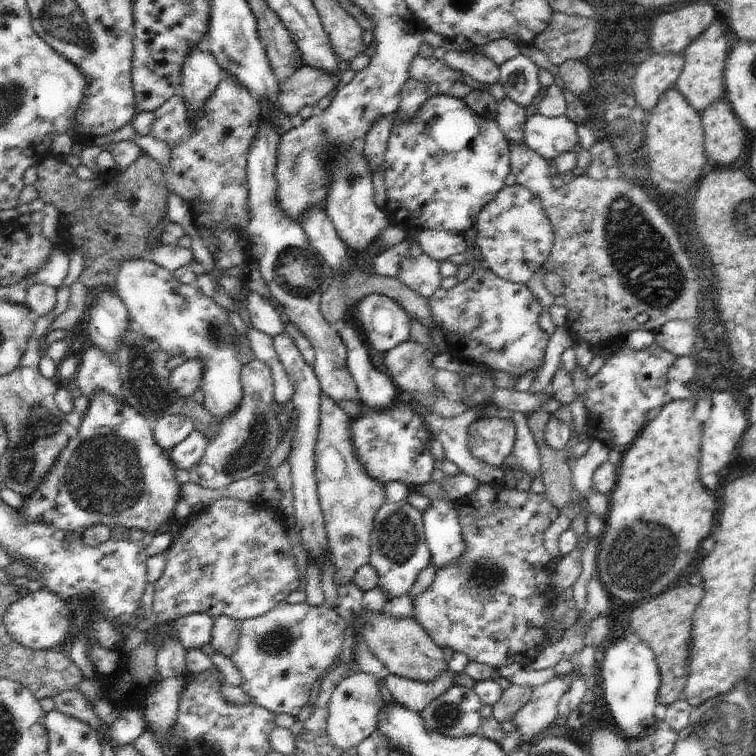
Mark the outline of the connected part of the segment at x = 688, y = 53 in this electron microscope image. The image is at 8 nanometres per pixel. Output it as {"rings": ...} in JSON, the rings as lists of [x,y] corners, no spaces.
{"rings":[[[713,22],[681,54],[685,64],[683,64],[683,70],[681,70],[679,78],[677,78],[677,82],[673,84],[673,88],[679,90],[679,94],[699,114],[705,108],[709,108],[711,104],[715,104],[719,98],[725,96],[725,84],[723,84],[723,68],[725,68],[725,60],[727,60],[727,38],[725,38],[725,32],[727,30],[723,30],[719,22]]]}

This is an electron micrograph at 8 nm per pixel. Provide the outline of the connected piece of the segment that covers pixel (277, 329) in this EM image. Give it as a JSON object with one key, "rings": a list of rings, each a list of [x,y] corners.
{"rings":[[[251,292],[245,302],[247,302],[245,308],[249,314],[251,326],[255,330],[259,330],[271,338],[277,338],[277,334],[281,334],[285,330],[285,324],[279,320],[281,310],[273,302],[259,296],[257,292]]]}

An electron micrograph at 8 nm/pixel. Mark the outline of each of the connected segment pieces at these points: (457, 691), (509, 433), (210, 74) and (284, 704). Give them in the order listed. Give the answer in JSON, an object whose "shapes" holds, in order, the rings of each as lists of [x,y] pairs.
{"shapes":[[[[455,684],[445,694],[435,698],[421,712],[421,718],[427,730],[449,738],[467,738],[479,734],[481,706],[481,700],[471,688]]],[[[479,418],[467,428],[467,450],[483,466],[499,468],[511,454],[515,442],[515,424],[511,418]]],[[[195,46],[187,52],[181,66],[181,90],[189,114],[201,110],[215,86],[221,82],[221,76],[223,70],[209,50]]],[[[279,602],[263,616],[241,620],[237,650],[229,656],[241,676],[241,690],[255,706],[261,706],[275,716],[285,714],[295,720],[307,704],[313,684],[323,678],[329,666],[337,664],[345,630],[347,622],[339,618],[331,606],[311,606],[307,602]]]]}

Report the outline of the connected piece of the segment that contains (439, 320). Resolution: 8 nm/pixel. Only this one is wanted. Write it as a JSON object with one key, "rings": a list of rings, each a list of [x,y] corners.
{"rings":[[[481,264],[471,272],[471,276],[465,282],[457,284],[455,288],[447,292],[437,290],[429,298],[429,308],[435,324],[443,332],[443,340],[447,342],[447,348],[451,352],[457,352],[457,358],[463,360],[463,364],[477,362],[493,372],[509,372],[517,380],[531,370],[537,370],[537,372],[541,370],[549,336],[537,326],[537,316],[543,308],[537,304],[537,300],[531,296],[525,284],[513,284],[509,280],[503,280],[493,270],[483,268]]]}

